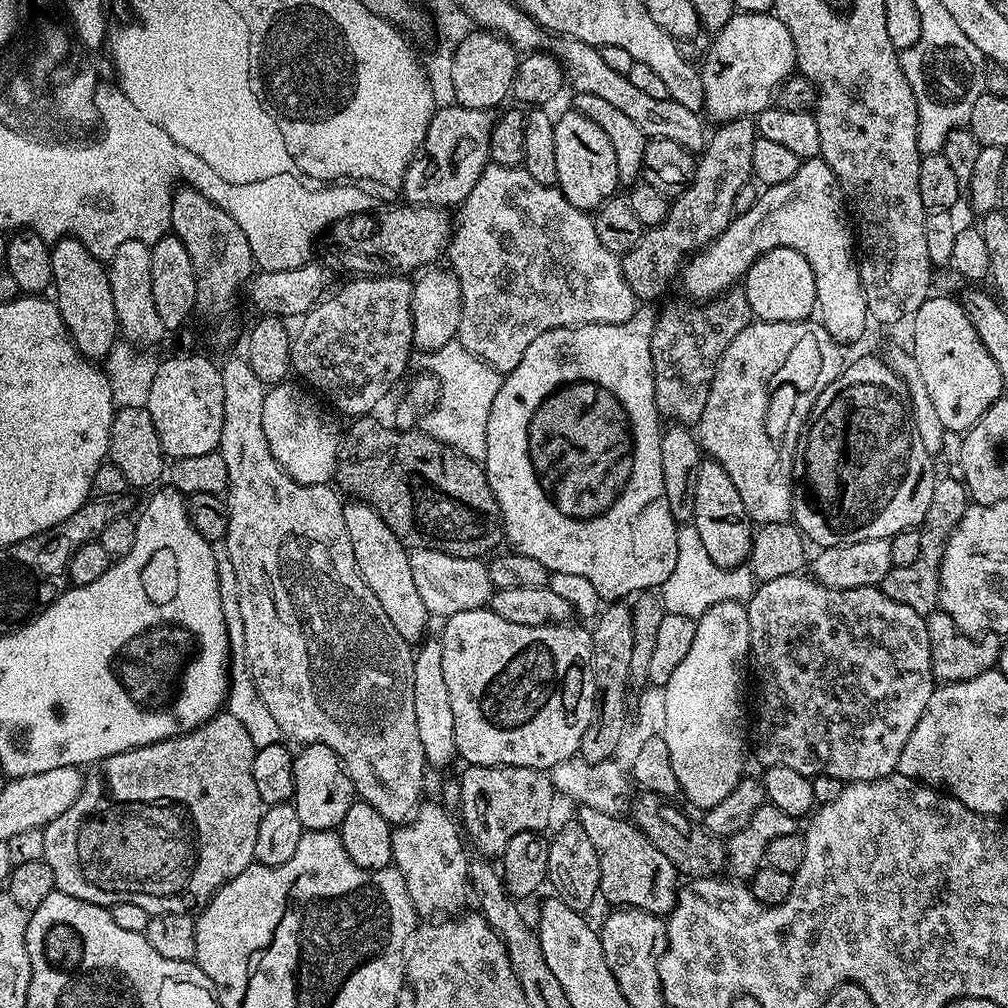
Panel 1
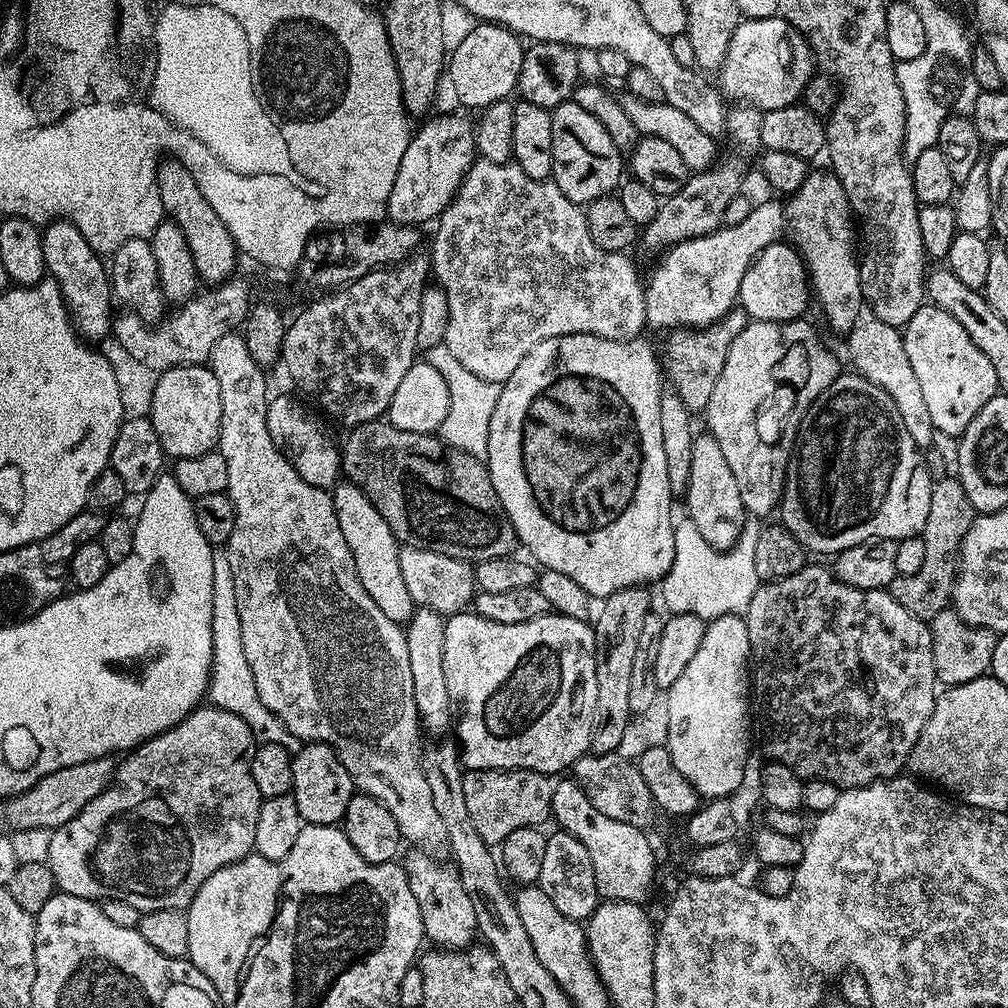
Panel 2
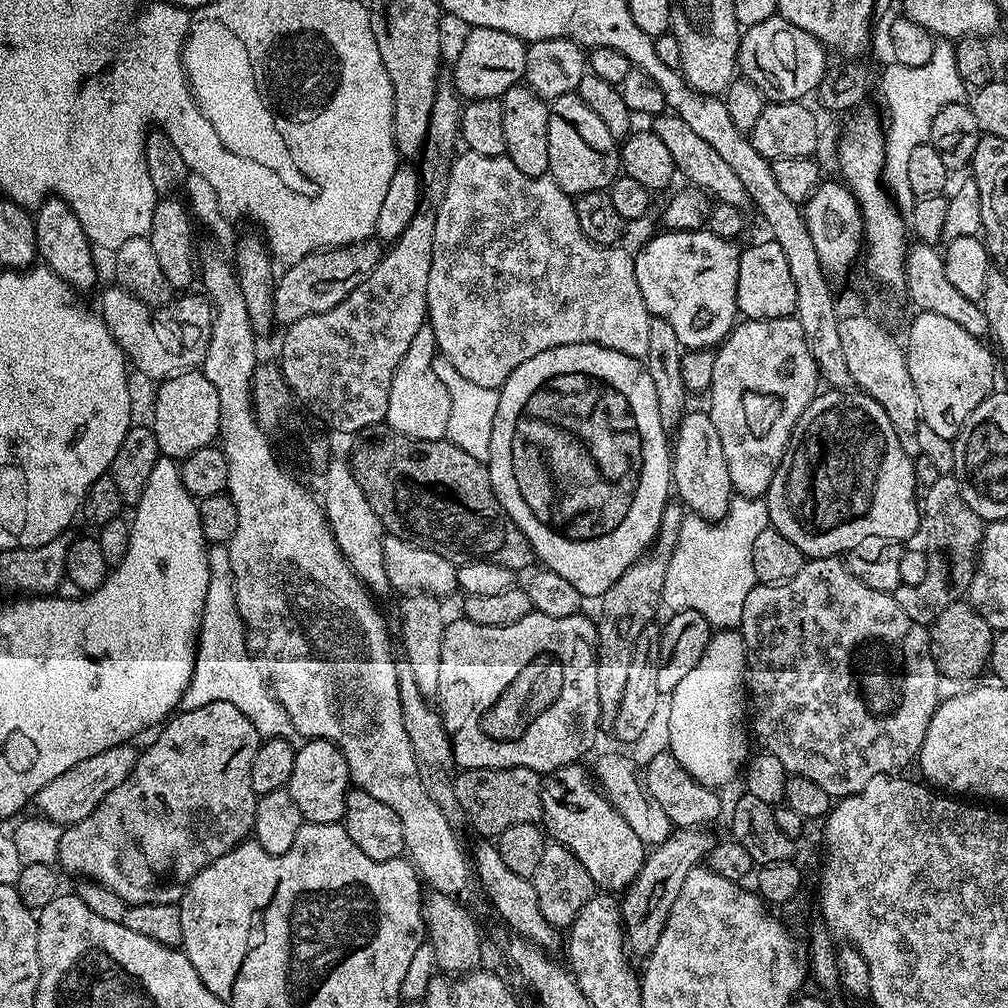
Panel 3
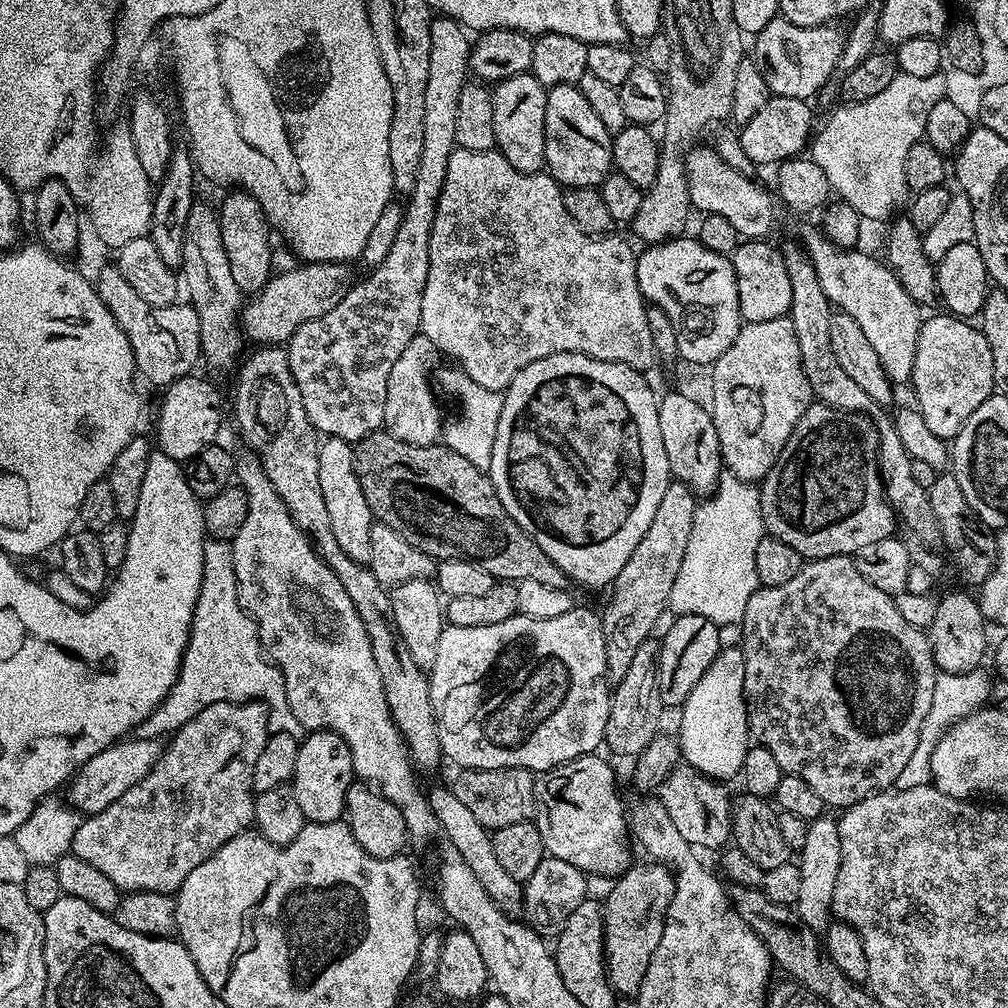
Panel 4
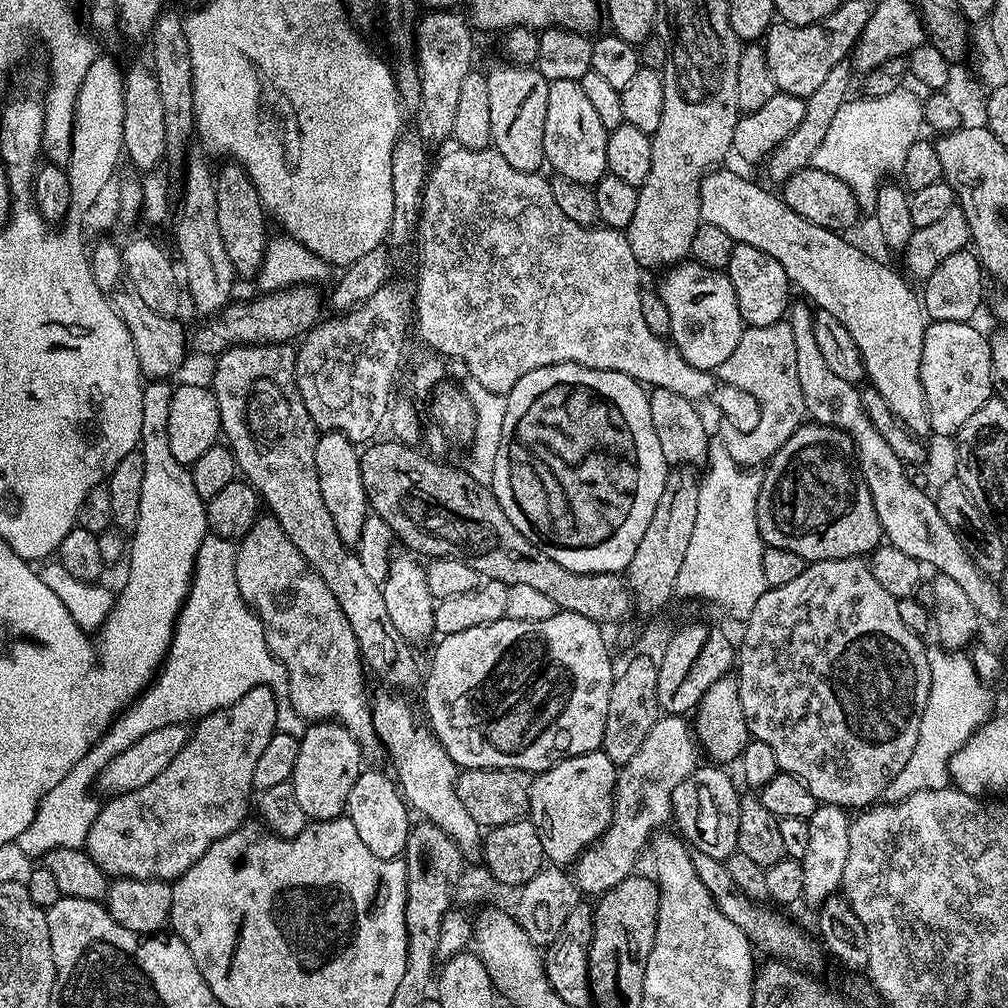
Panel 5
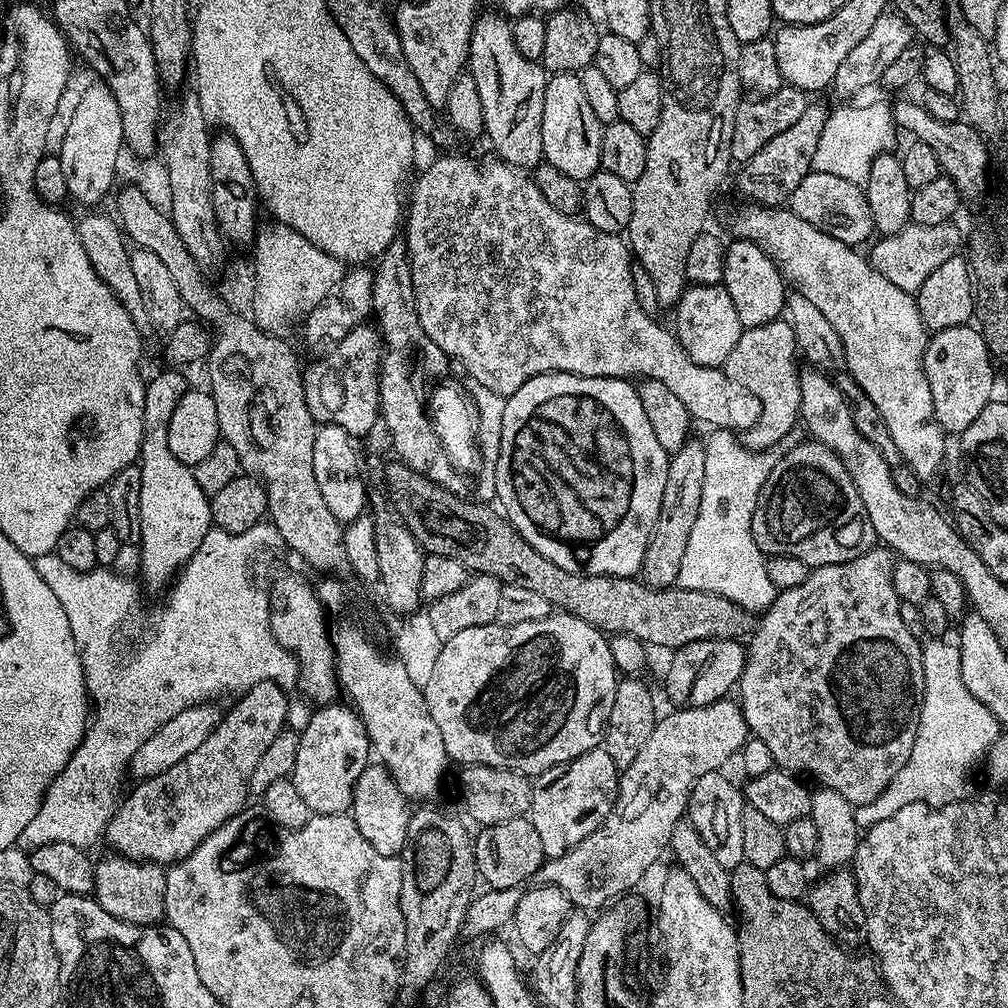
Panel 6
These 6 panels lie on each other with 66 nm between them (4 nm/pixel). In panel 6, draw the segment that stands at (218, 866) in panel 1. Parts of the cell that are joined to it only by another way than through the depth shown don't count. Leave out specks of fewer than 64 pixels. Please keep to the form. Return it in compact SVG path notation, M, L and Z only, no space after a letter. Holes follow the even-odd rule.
M263 680L237 700L229 712L221 715L218 726L198 750L186 754L170 770L139 781L137 788L123 797L103 834L113 853L171 866L190 855L218 826L244 811L250 800L248 783L254 765L270 742L285 731L290 696L275 680Z

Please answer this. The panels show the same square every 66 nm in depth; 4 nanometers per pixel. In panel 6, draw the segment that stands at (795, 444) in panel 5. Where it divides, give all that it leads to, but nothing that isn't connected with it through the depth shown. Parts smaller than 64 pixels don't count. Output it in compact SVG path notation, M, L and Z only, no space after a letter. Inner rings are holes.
M811 438L805 441L805 444L794 445L785 456L781 455L774 470L770 470L770 478L766 478L754 510L752 537L765 557L802 558L809 569L814 569L852 560L873 547L877 538L846 466L825 444Z

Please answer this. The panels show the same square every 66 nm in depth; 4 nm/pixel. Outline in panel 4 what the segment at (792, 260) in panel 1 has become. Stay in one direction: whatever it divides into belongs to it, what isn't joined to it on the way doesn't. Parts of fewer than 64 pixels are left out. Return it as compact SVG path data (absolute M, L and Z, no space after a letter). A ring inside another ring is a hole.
M764 238L758 240L745 239L736 245L736 251L730 256L738 286L740 314L749 324L770 322L770 318L788 316L792 310L790 274L786 274L783 251L768 243L772 242Z

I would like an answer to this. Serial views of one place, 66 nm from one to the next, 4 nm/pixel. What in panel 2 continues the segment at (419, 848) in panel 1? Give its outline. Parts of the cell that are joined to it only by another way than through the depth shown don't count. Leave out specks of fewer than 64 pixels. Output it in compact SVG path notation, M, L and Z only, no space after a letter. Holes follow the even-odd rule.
M424 850L413 851L413 856L406 863L410 890L418 902L418 910L422 914L422 926L425 937L433 940L435 947L440 950L459 950L469 947L472 939L477 939L478 929L474 906L470 903L470 894L462 890L460 873L455 867L443 868L431 860L429 853Z

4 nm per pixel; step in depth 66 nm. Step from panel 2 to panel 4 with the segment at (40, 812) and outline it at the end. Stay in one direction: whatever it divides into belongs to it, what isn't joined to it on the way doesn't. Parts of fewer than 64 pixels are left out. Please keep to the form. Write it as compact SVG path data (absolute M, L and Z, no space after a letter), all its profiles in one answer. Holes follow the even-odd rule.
M121 738L106 750L102 750L102 754L94 754L94 758L90 758L83 764L80 771L72 777L66 788L68 791L66 800L77 812L91 814L106 810L106 806L118 802L118 798L122 798L122 794L126 794L126 790L130 790L130 786L138 786L138 782L142 782L142 778L146 778L146 774L150 774L150 770L160 757L161 741L159 739L132 739Z

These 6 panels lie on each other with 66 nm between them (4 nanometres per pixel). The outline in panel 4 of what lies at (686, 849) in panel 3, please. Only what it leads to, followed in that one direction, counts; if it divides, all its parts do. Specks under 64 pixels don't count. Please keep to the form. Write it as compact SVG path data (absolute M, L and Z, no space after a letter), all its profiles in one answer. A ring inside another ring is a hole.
M633 863L621 876L615 877L608 901L602 904L604 913L604 964L608 967L608 982L617 997L635 998L646 978L646 966L658 950L664 929L664 915L674 896L674 872L667 864Z

